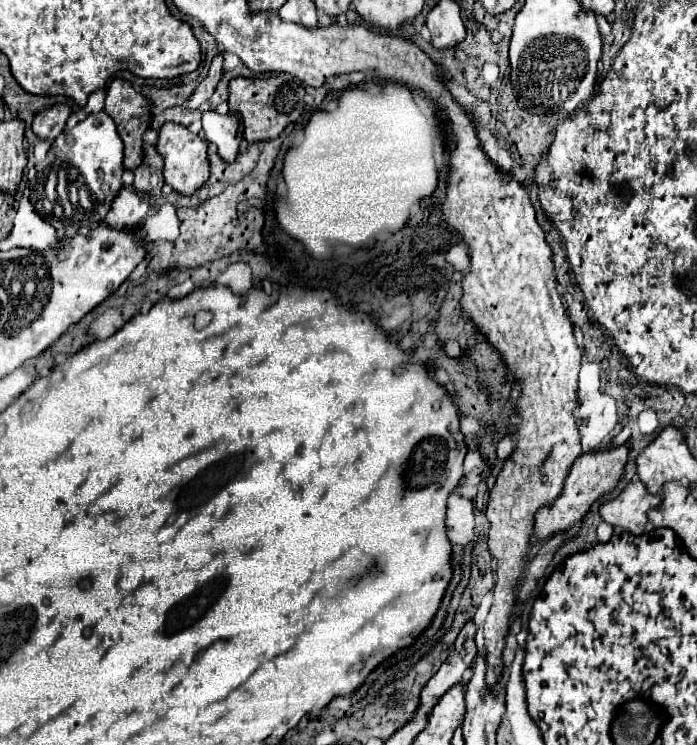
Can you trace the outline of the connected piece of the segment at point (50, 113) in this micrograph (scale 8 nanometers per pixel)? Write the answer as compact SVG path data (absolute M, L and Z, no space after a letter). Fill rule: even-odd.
M59 103L59 105L53 105L41 113L35 115L35 121L33 121L33 131L39 139L49 139L53 141L65 127L69 115L73 113L73 109L65 103Z

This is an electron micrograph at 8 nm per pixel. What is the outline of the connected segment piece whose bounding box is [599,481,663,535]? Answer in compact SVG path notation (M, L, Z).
M631 483L617 499L601 505L601 517L613 525L621 527L633 535L643 535L647 525L647 511L659 507L661 495L651 495L643 483Z

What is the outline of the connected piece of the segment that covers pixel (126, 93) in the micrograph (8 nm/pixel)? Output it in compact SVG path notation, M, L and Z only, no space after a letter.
M115 79L107 87L103 111L111 115L117 125L117 133L125 143L125 169L135 169L143 161L141 135L151 125L151 103L139 95L127 81Z

